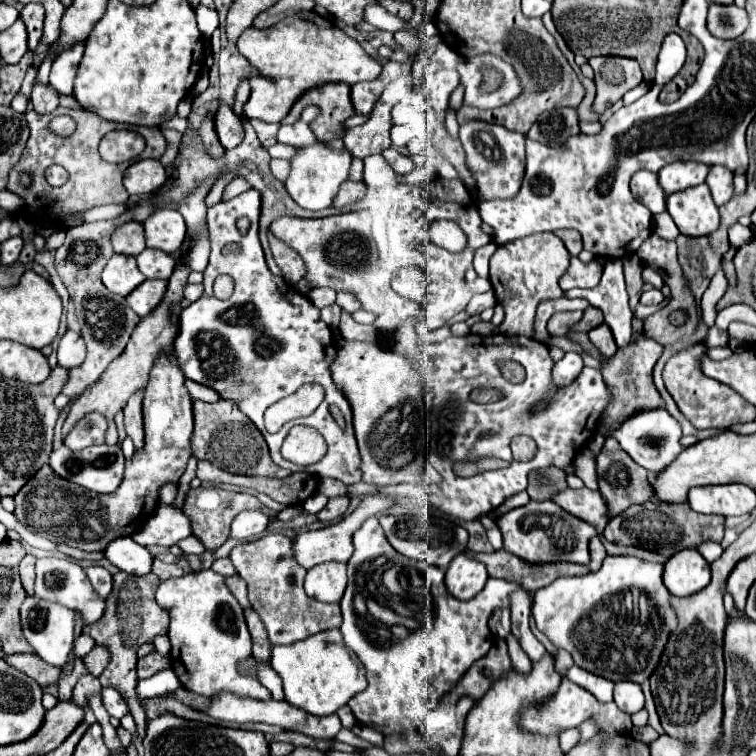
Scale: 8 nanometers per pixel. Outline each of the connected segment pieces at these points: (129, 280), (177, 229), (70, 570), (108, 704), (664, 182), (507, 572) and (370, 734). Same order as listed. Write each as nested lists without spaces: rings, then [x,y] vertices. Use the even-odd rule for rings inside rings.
[[[113,255],[103,269],[103,285],[117,295],[129,295],[145,277],[139,273],[135,257]]]
[[[159,209],[147,217],[143,223],[147,247],[161,249],[165,253],[175,253],[185,241],[185,221],[175,209]]]
[[[43,557],[43,559],[37,559],[35,571],[37,571],[37,579],[35,579],[35,595],[37,597],[43,597],[43,599],[59,603],[63,607],[81,611],[85,625],[95,623],[103,615],[105,601],[99,601],[99,597],[93,593],[93,587],[89,583],[83,567],[77,565],[75,561],[71,561],[67,557]]]
[[[111,687],[103,689],[103,691],[101,691],[101,697],[103,697],[103,705],[105,705],[105,709],[109,711],[109,715],[121,719],[121,717],[127,713],[127,705],[125,705],[123,697],[121,697],[115,689],[111,689]]]
[[[675,161],[659,171],[659,185],[667,195],[705,183],[709,167],[697,161]]]
[[[503,549],[493,551],[493,553],[469,553],[469,551],[465,551],[465,553],[475,557],[481,563],[485,563],[491,577],[501,577],[501,579],[507,579],[507,581],[515,581],[515,583],[523,585],[523,589],[527,589],[527,591],[537,591],[537,589],[553,583],[557,577],[563,577],[563,575],[587,575],[589,573],[587,565],[577,565],[577,563],[527,563],[521,557],[515,557],[513,553],[507,553]]]
[[[355,725],[355,727],[353,727],[353,733],[355,733],[357,737],[361,737],[361,739],[365,739],[365,741],[369,741],[369,743],[377,745],[377,747],[383,747],[383,735],[381,735],[379,731],[371,729],[371,727]]]

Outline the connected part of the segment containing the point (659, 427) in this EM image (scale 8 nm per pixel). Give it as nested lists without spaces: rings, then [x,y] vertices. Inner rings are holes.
[[[651,409],[651,413],[637,413],[635,417],[627,417],[627,421],[623,421],[623,425],[619,425],[619,429],[601,429],[599,427],[599,433],[603,437],[617,439],[619,445],[651,475],[659,473],[683,451],[683,447],[679,445],[681,427],[665,409]]]

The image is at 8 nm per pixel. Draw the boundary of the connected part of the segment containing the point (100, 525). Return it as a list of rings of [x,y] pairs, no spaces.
[[[171,351],[171,355],[161,355],[151,369],[143,397],[145,447],[135,451],[133,459],[125,463],[125,477],[117,491],[109,495],[91,493],[73,481],[63,481],[63,477],[59,477],[49,465],[43,465],[13,497],[13,515],[17,521],[53,543],[63,543],[83,551],[103,551],[115,537],[137,533],[155,513],[159,487],[167,481],[179,481],[191,457],[189,439],[193,433],[193,411],[189,391],[183,383],[185,375],[177,367],[175,353]]]

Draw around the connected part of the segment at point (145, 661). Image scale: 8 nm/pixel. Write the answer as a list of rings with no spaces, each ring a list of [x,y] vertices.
[[[151,653],[147,657],[141,657],[139,663],[137,663],[137,677],[139,679],[147,679],[147,677],[153,677],[155,673],[163,671],[163,669],[169,669],[169,659],[159,655],[159,653]]]

